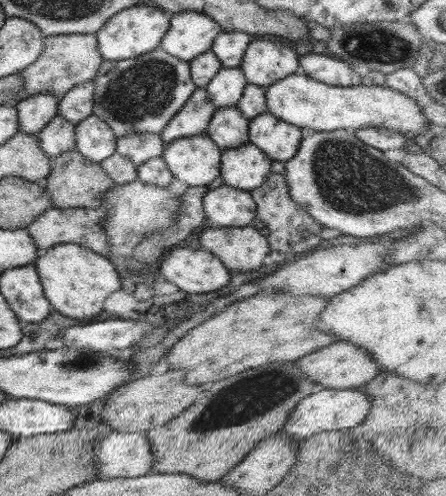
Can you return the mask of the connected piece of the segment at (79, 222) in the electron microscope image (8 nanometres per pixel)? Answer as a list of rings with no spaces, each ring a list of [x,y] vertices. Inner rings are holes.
[[[53,206],[37,216],[26,230],[32,236],[36,248],[41,252],[57,244],[70,243],[80,244],[92,252],[102,254],[104,251],[112,252],[104,234],[104,226],[100,224],[102,219],[104,219],[104,212],[98,208],[56,208]]]

